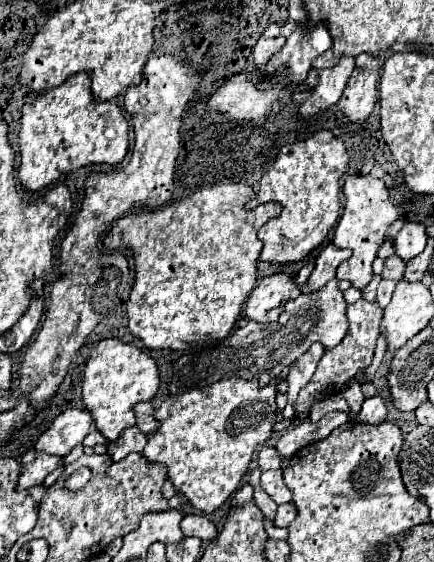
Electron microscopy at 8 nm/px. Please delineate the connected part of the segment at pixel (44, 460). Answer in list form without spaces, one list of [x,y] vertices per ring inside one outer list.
[[[29,449],[23,457],[21,457],[21,477],[17,481],[17,487],[29,489],[33,485],[41,485],[45,481],[45,477],[57,469],[63,463],[63,457],[55,457],[55,455],[47,455],[47,453],[37,453],[35,449]]]

